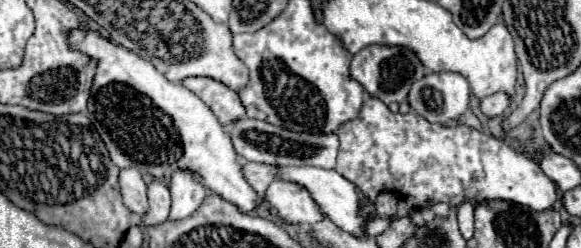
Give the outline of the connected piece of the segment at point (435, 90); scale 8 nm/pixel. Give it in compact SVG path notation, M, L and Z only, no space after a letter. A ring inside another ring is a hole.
M456 72L426 74L424 78L416 80L408 92L410 110L426 118L428 122L440 122L440 124L446 124L448 120L456 120L458 116L462 116L468 110L468 100L470 100L470 88L466 84L466 78L458 76Z

